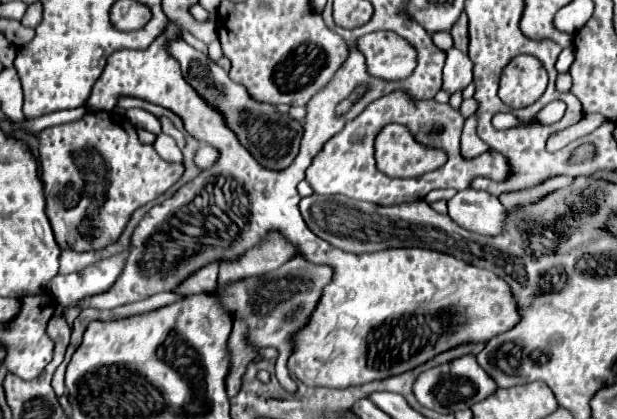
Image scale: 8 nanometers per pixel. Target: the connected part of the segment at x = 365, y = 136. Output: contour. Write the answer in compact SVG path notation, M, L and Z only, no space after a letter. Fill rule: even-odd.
M379 98L375 102L371 102L355 120L347 122L345 128L333 136L323 150L313 158L311 166L307 168L307 178L315 184L315 188L319 192L331 192L333 194L341 194L353 200L365 200L365 202L373 202L373 204L399 204L399 202L413 202L413 200L421 200L427 196L427 192L435 190L435 188L455 188L455 190L465 190L469 186L469 182L475 176L485 176L497 182L503 182L509 178L511 174L511 166L509 160L499 154L499 152L485 152L477 158L463 158L461 156L461 146L459 146L459 138L461 138L461 130L463 130L463 116L459 114L459 110L451 108L449 104L437 104L435 100L423 100L423 102L407 102L405 98ZM383 124L403 124L409 130L413 130L413 134L427 144L441 144L443 150L447 150L449 160L445 166L441 166L439 170L427 172L419 178L411 178L411 180L399 180L399 178L389 178L383 172L377 170L375 166L375 158L373 158L373 142L375 142L375 126L383 126Z

